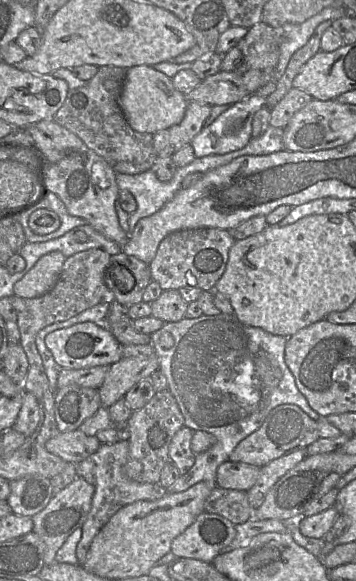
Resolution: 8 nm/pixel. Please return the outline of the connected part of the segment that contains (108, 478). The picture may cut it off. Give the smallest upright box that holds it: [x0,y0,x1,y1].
[76,440,166,565]

